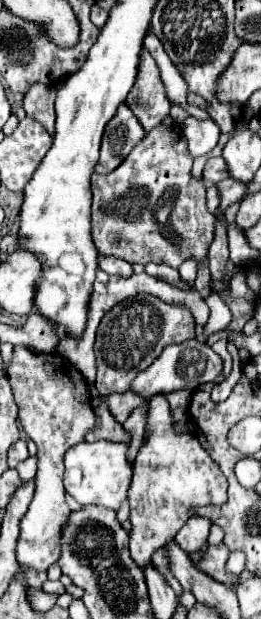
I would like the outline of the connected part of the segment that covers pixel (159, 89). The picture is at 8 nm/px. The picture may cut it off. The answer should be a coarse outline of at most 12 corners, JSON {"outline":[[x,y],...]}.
{"outline":[[142,49],[138,79],[126,105],[144,131],[170,111],[160,69]]}

